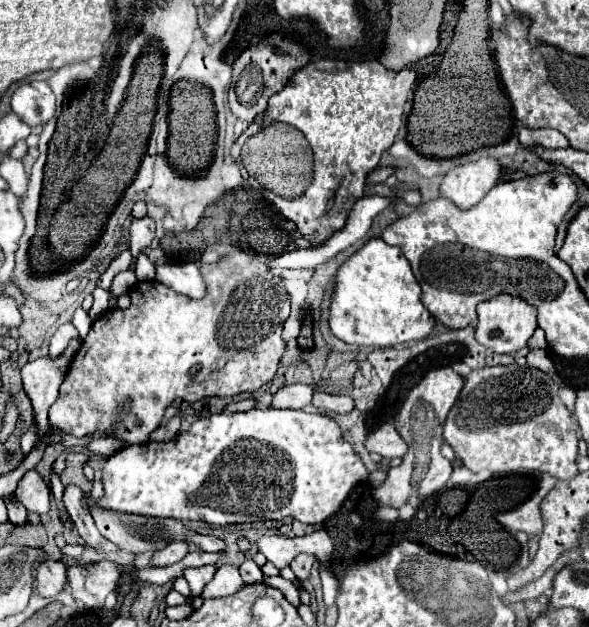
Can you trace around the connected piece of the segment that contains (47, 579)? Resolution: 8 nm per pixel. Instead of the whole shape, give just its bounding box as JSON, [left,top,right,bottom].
[36,560,68,598]

